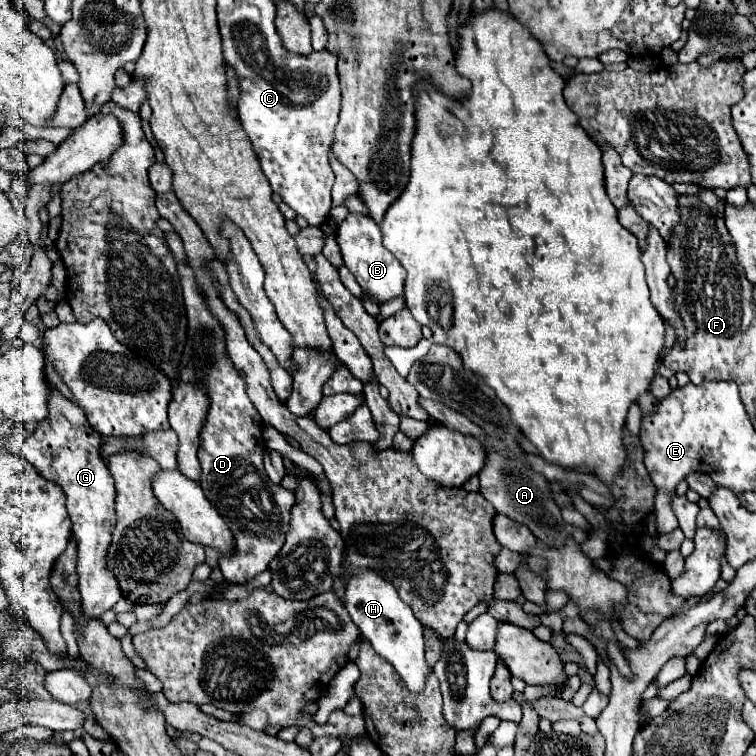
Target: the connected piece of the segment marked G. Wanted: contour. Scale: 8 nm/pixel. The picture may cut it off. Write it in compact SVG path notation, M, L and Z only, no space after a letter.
M48 385L50 389L50 399L48 399L48 419L40 421L36 431L32 433L32 441L30 437L26 439L26 443L22 445L22 455L26 457L26 461L46 479L56 481L66 497L68 497L68 513L72 519L72 531L78 539L78 577L80 577L80 593L82 593L82 609L88 617L100 617L106 609L112 609L116 605L116 601L122 597L120 587L116 577L112 575L110 569L106 569L106 553L112 541L112 531L116 525L116 517L114 517L114 497L116 497L116 489L114 489L114 479L106 467L106 463L102 461L100 455L100 447L102 447L102 437L100 433L96 433L92 429L92 425L88 423L84 411L76 405L72 405L72 401L68 401L60 391L52 389L52 385Z

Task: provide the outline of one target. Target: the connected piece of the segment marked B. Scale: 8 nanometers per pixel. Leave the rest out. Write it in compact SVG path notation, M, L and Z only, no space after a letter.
M350 213L348 219L338 225L336 241L340 245L340 251L342 251L342 257L344 257L344 265L352 271L352 275L356 277L356 281L360 283L360 287L366 293L374 295L382 303L388 303L390 299L404 295L406 271L400 265L400 261L388 249L384 249L380 227L370 217Z

